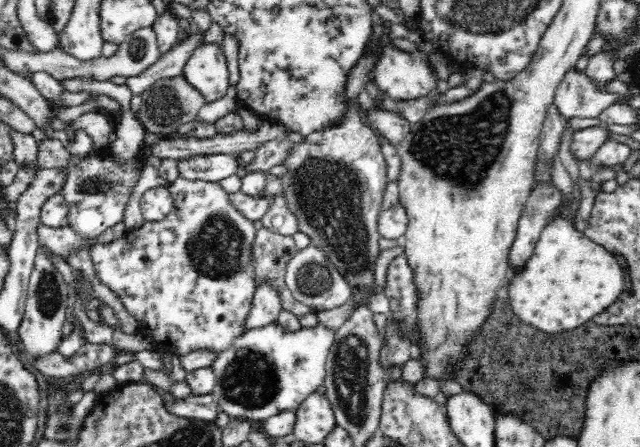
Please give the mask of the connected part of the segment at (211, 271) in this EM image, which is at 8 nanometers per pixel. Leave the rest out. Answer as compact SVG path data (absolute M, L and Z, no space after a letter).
M179 176L172 181L168 190L172 193L172 197L174 198L174 210L165 219L158 222L145 222L138 230L132 232L126 231L124 236L110 243L97 243L90 249L90 256L92 257L97 277L119 297L119 301L123 303L125 311L127 311L135 321L138 321L140 325L147 327L147 331L149 331L149 335L151 335L150 337L158 348L168 350L177 356L185 355L192 351L209 352L209 365L196 369L186 377L186 382L189 384L192 395L199 396L212 393L214 385L216 384L216 373L212 368L214 361L221 356L223 352L230 351L233 340L247 329L248 317L257 290L254 243L258 230L255 229L255 221L244 216L244 213L236 206L235 202L231 200L231 193L225 191L218 181L203 181L201 178L185 178Z

